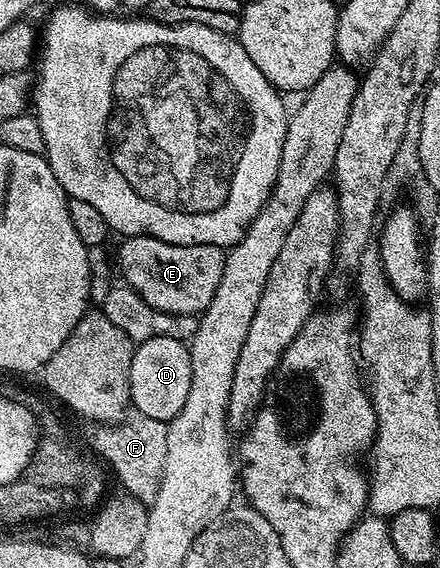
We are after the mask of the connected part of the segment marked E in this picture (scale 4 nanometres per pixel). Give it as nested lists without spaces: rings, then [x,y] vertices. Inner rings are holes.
[[[129,237],[122,243],[119,269],[127,288],[159,311],[202,314],[221,283],[224,250],[215,245],[174,245],[152,237]]]

